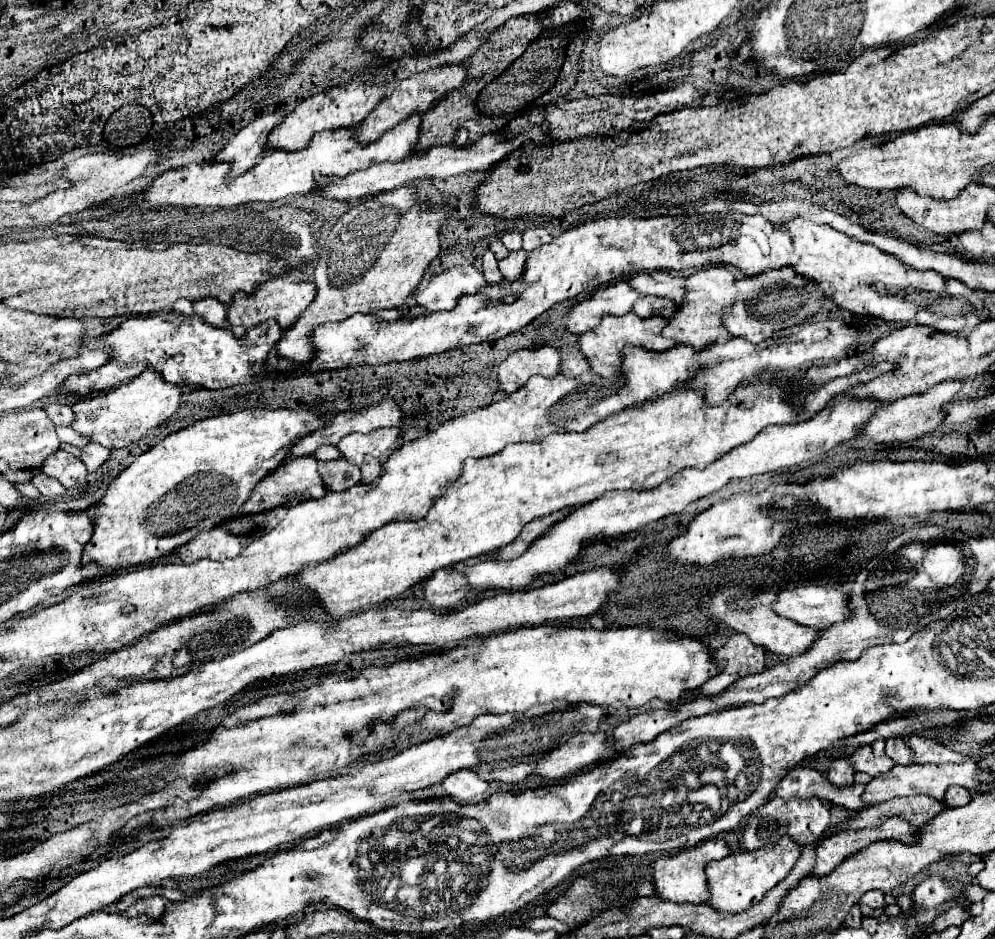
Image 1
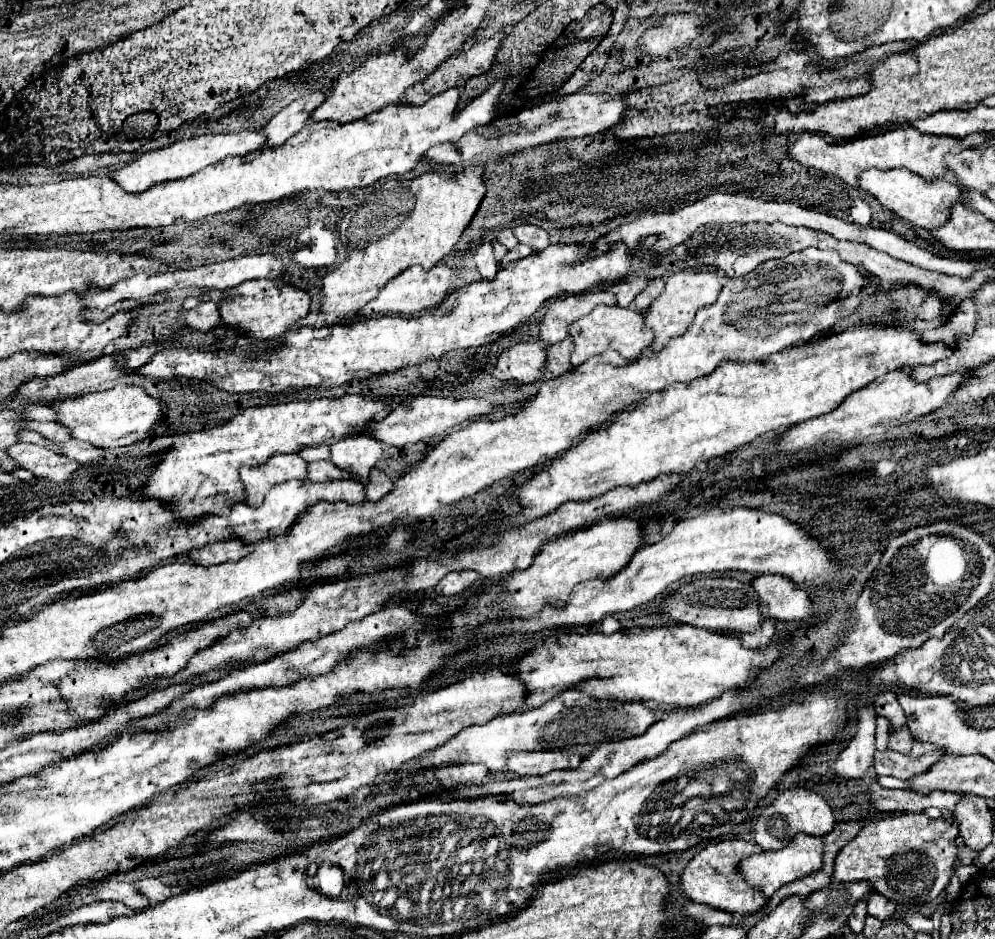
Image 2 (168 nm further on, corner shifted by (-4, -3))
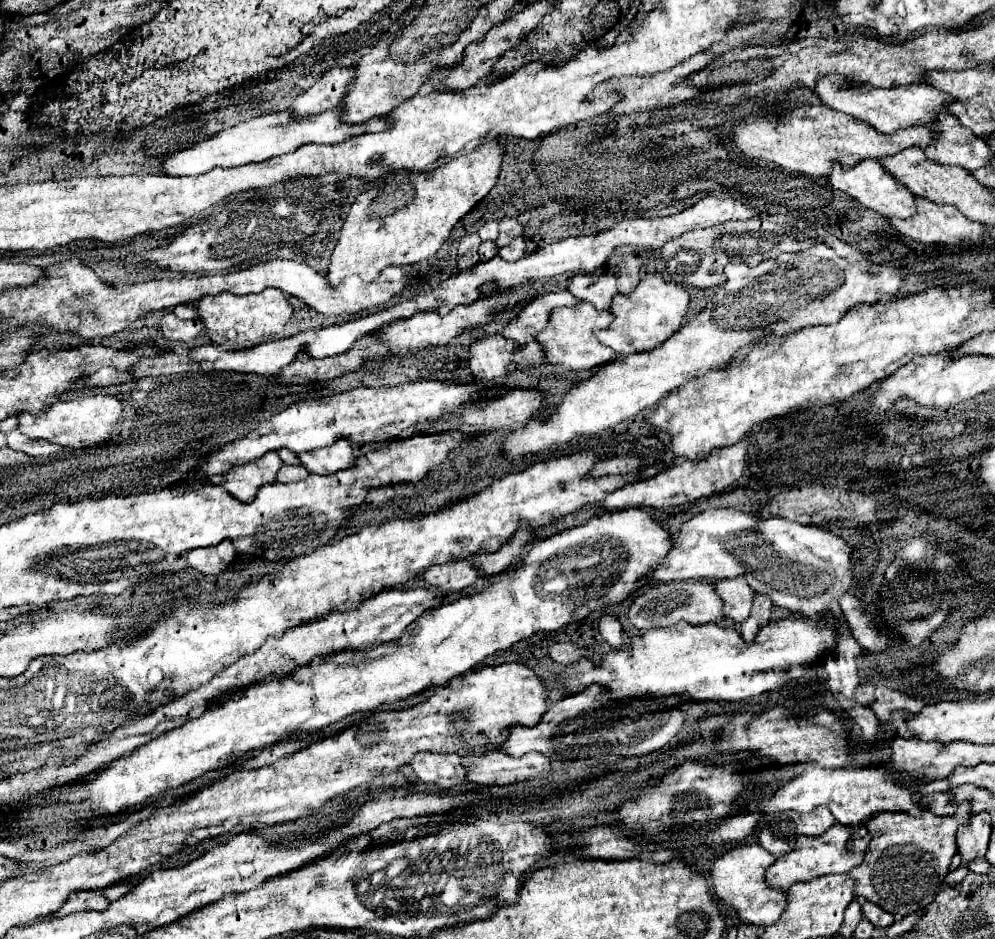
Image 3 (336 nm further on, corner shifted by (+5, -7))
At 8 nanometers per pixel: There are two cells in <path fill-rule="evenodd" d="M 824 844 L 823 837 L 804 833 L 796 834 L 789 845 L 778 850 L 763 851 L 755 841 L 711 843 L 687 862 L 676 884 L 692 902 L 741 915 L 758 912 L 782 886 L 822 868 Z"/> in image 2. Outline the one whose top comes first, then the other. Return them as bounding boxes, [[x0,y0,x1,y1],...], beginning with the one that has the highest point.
[[737,834,824,899],[676,840,767,915]]

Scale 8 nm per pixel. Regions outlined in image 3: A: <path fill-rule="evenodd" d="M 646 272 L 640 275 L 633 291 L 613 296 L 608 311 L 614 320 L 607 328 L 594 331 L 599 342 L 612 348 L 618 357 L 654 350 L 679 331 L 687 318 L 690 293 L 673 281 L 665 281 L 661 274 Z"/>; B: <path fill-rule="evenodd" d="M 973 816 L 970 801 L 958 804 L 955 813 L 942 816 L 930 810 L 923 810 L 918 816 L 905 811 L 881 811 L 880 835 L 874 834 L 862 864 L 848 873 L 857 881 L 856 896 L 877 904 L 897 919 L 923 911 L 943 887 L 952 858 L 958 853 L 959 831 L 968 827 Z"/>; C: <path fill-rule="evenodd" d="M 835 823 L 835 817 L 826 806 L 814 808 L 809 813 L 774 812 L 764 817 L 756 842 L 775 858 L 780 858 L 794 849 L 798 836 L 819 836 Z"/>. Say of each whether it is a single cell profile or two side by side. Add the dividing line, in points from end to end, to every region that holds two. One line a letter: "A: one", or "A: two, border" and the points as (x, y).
A: one
B: one
C: one

